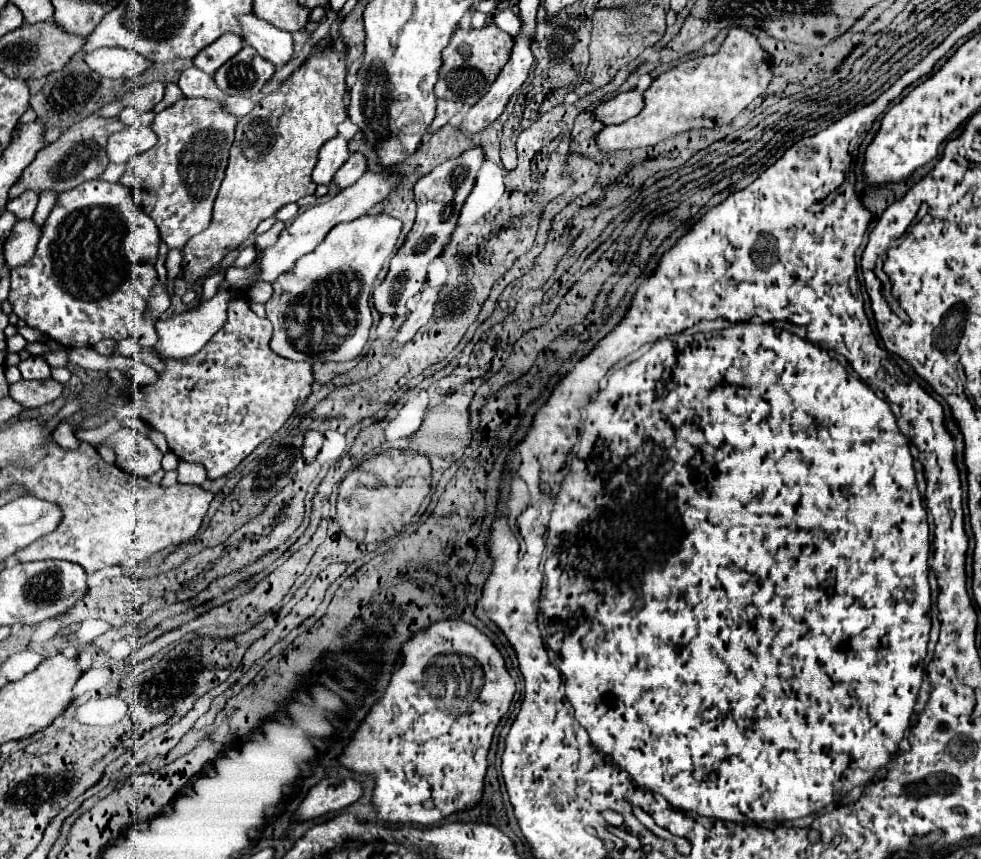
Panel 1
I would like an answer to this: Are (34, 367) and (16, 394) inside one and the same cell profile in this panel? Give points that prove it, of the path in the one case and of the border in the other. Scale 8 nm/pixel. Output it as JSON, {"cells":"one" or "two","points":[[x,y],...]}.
{"cells":"two","points":[[22,379],[27,381],[40,381],[47,380],[51,377]]}

